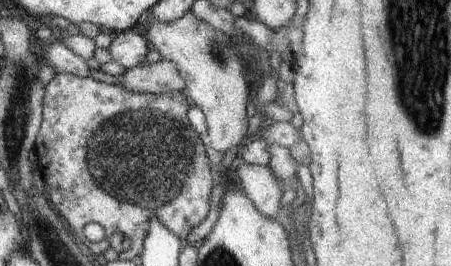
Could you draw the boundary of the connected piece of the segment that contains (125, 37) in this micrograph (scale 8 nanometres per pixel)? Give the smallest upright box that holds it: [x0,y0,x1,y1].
[107,29,152,70]

